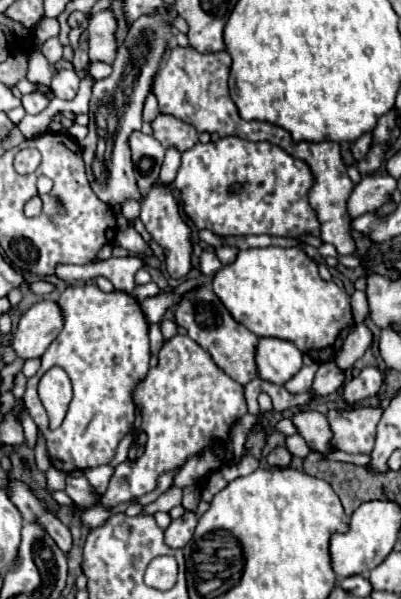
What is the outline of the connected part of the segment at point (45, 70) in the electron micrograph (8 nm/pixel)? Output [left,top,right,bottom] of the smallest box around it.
[27,51,51,85]

